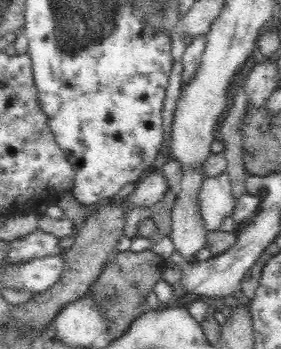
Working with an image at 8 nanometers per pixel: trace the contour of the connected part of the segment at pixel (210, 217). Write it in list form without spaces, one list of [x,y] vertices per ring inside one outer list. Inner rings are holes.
[[[226,173],[202,180],[195,202],[206,233],[220,230],[222,220],[232,214],[235,202],[231,193],[231,183]]]

